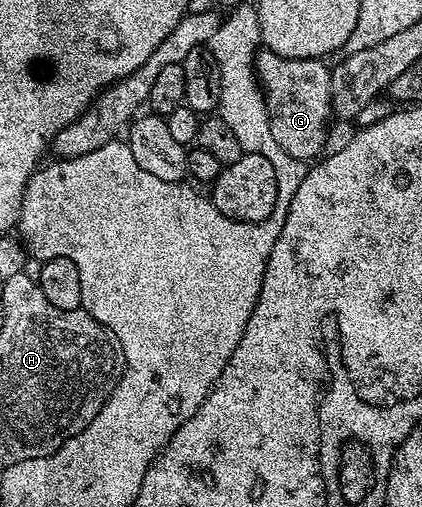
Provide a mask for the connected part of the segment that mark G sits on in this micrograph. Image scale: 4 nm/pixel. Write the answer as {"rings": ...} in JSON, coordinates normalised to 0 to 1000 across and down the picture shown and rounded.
{"rings":[[[614,95],[602,114],[602,140],[621,172],[621,187],[630,193],[630,217],[645,250],[645,274],[692,306],[692,314],[735,321],[765,308],[763,292],[773,286],[773,245],[787,239],[782,197],[787,195],[784,130],[763,116],[682,116],[654,108],[642,97]]]}

